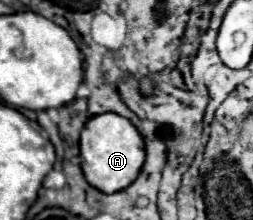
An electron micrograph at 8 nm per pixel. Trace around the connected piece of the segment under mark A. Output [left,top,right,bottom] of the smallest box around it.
[79,112,144,194]

